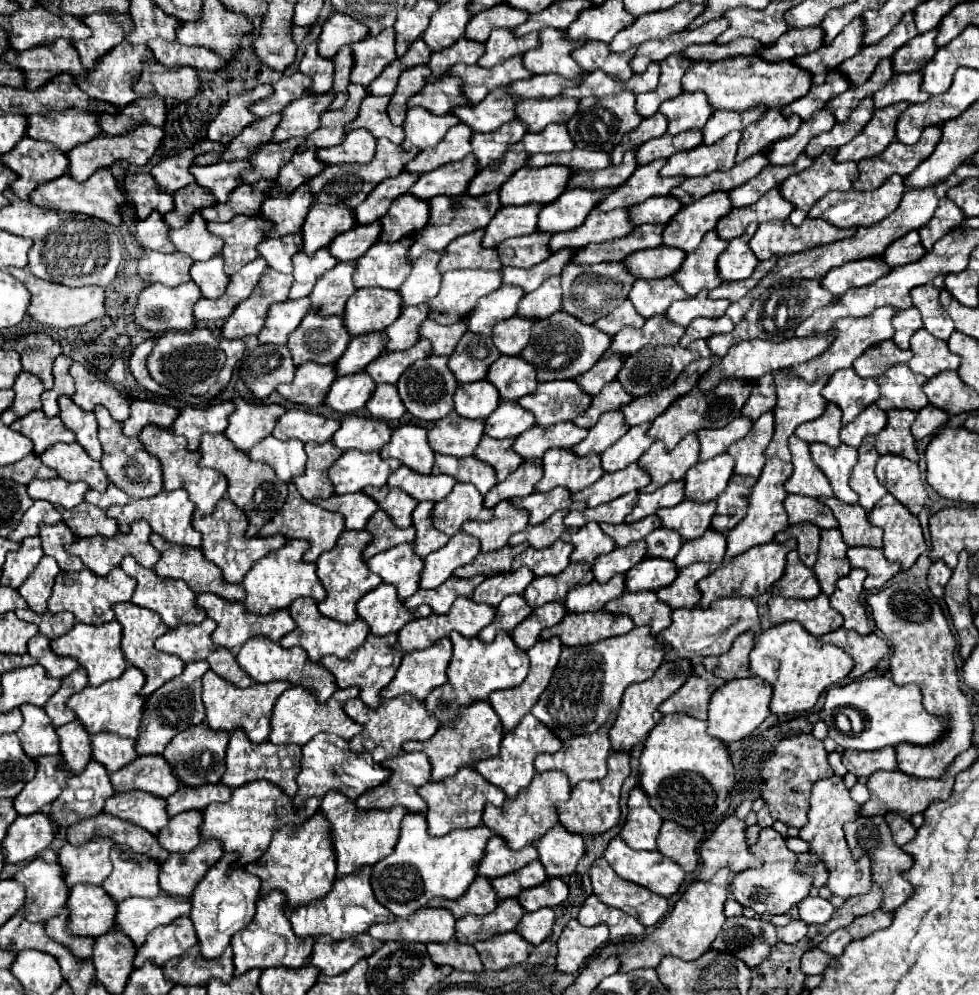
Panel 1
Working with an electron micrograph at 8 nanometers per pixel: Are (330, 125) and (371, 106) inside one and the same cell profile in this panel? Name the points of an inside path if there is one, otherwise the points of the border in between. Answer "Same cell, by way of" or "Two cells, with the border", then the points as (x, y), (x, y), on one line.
Two cells, with the border (348, 131), (346, 131), (346, 127), (350, 125), (351, 122), (354, 122), (355, 118), (358, 118), (361, 102), (367, 96), (371, 95)

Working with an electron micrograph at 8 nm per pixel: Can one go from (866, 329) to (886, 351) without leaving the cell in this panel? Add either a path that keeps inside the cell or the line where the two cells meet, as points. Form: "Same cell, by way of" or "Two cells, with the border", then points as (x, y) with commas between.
Two cells, with the border (852, 367), (853, 362), (865, 350), (868, 350), (871, 346), (879, 345), (883, 340), (893, 339)

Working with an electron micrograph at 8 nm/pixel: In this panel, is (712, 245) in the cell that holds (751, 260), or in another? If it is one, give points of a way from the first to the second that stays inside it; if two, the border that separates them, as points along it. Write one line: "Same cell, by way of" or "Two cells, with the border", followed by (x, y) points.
Two cells, with the border (722, 281), (722, 278), (719, 276), (718, 273), (717, 264), (719, 256), (727, 249), (729, 241)

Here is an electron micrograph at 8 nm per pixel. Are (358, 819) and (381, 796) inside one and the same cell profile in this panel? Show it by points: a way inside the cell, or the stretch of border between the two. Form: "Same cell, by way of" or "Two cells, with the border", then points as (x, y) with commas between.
Two cells, with the border (356, 801), (356, 805), (363, 810), (386, 810), (387, 808), (391, 808), (391, 806), (401, 805), (406, 806), (408, 811)

